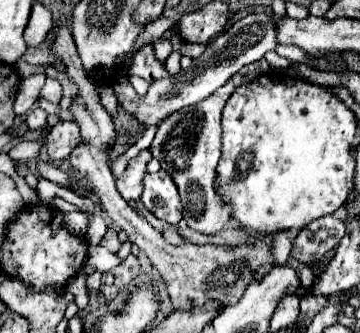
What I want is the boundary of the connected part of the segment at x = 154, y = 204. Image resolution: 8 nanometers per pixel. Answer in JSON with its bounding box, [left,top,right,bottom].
[141,170,181,226]

